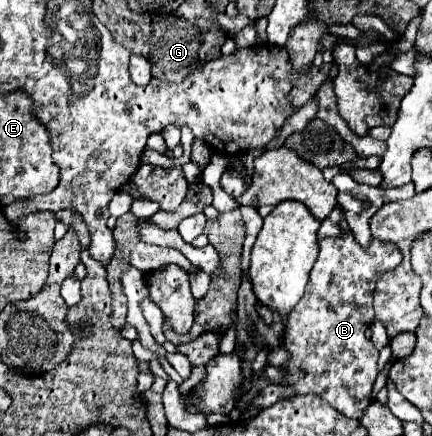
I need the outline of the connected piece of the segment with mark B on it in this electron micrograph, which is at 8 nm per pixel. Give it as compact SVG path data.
M346 235L346 239L322 239L322 243L318 245L320 255L310 271L306 293L288 315L284 345L286 351L290 351L292 359L284 365L290 371L290 379L286 379L284 385L294 385L296 395L314 393L346 417L360 419L364 407L370 405L372 383L378 375L378 349L365 336L366 329L374 321L372 291L376 283L376 273L384 269L394 269L402 261L402 253L398 251L398 247L394 247L394 243L378 243L378 239L372 239L372 245L368 249L362 249L352 235Z

